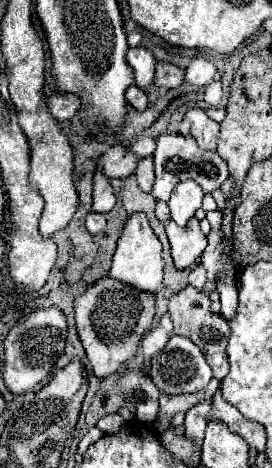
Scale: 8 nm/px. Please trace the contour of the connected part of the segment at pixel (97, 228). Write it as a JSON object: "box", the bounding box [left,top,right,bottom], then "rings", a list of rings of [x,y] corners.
{"box":[86,213,106,235],"rings":[[[88,213],[88,217],[86,217],[86,229],[88,229],[88,233],[98,235],[104,229],[104,225],[106,225],[106,219],[104,219],[102,213]]]}

